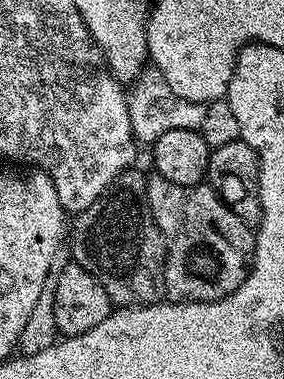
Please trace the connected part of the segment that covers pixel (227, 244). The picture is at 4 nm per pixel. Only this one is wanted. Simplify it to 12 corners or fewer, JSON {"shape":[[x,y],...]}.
{"shape":[[208,183],[169,242],[171,302],[218,301],[246,278],[255,230]]}

